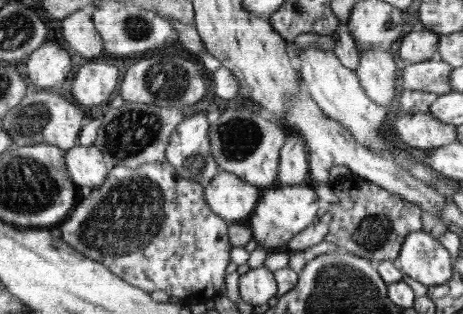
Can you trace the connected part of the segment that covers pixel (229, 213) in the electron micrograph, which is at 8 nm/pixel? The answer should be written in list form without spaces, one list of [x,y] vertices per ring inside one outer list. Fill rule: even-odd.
[[[220,171],[206,186],[206,203],[210,211],[226,219],[226,223],[243,223],[250,217],[259,199],[258,188],[234,173]]]

